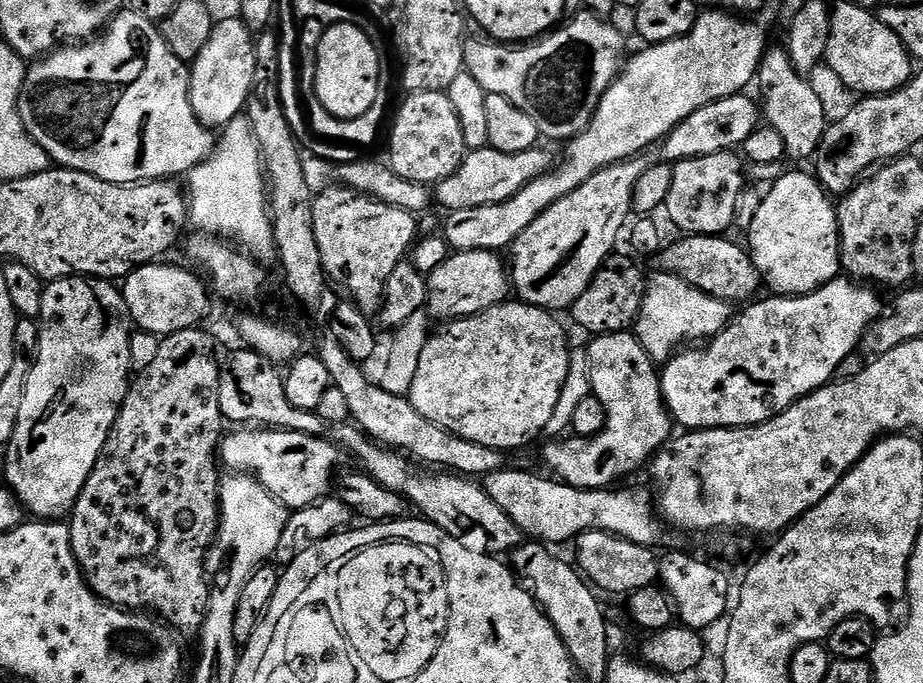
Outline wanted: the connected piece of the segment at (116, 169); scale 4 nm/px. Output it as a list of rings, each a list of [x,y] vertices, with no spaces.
[[[125,10],[112,19],[112,23],[103,29],[101,38],[92,38],[87,42],[77,43],[75,46],[61,46],[48,53],[47,56],[37,59],[27,69],[24,78],[24,90],[18,97],[20,117],[24,119],[26,130],[46,150],[49,161],[55,162],[59,167],[70,168],[73,172],[85,172],[102,182],[111,184],[142,184],[145,180],[166,180],[180,178],[197,168],[203,160],[208,159],[214,152],[214,136],[209,129],[201,124],[194,114],[194,106],[190,102],[192,77],[190,68],[183,60],[179,60],[164,41],[163,31],[153,21],[144,17],[138,10]]]

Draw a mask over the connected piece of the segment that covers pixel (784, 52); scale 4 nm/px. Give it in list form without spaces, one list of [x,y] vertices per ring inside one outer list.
[[[769,47],[764,53],[758,73],[758,85],[764,95],[762,99],[762,116],[767,127],[778,130],[782,134],[782,142],[786,142],[785,157],[792,160],[811,161],[820,151],[820,144],[824,141],[824,133],[828,130],[830,115],[824,109],[824,100],[816,93],[809,77],[794,66],[787,47]]]

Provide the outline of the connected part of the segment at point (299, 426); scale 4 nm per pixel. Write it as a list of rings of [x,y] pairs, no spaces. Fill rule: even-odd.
[[[243,350],[244,352],[236,352],[233,354],[232,357],[229,358],[228,364],[226,360],[226,367],[223,369],[222,372],[222,380],[220,386],[220,405],[222,406],[222,414],[224,415],[225,421],[231,422],[232,420],[234,423],[233,425],[236,426],[267,426],[269,429],[272,430],[291,430],[294,432],[301,432],[302,434],[310,434],[311,436],[324,436],[326,432],[326,425],[324,420],[319,414],[316,412],[307,412],[306,410],[298,410],[294,406],[290,406],[290,402],[286,398],[286,390],[284,389],[284,376],[282,375],[281,369],[280,372],[275,363],[271,360],[267,360],[262,354],[258,354],[257,352],[251,350]]]

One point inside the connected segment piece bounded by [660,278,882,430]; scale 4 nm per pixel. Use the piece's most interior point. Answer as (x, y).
(778, 351)

